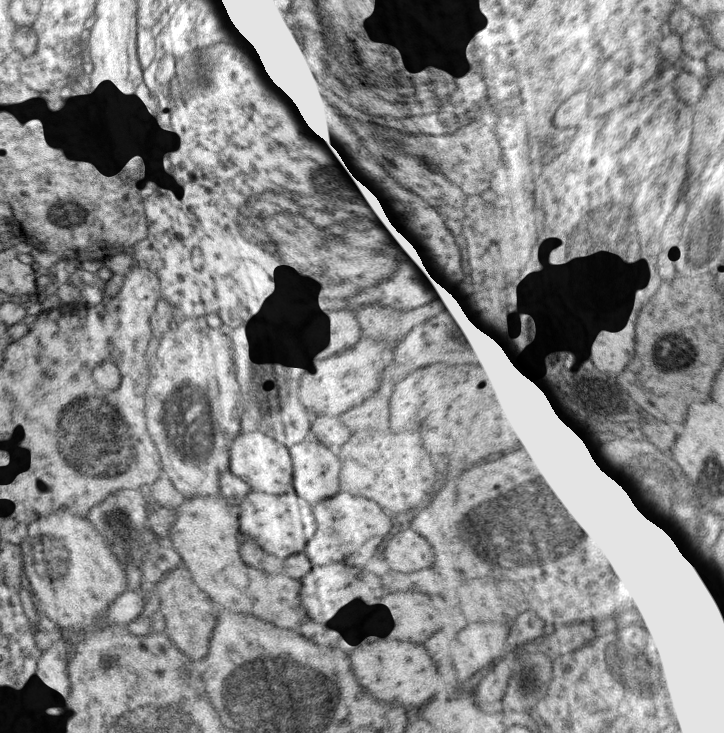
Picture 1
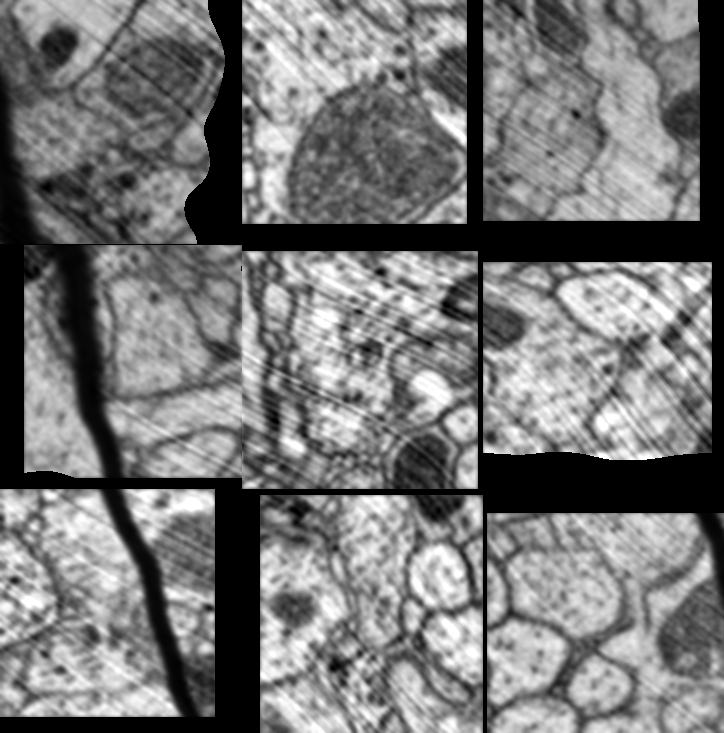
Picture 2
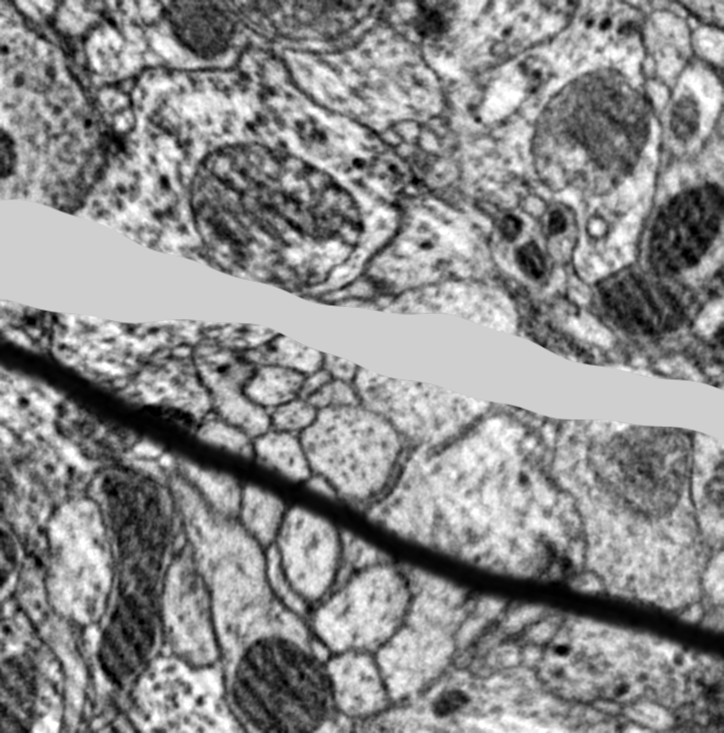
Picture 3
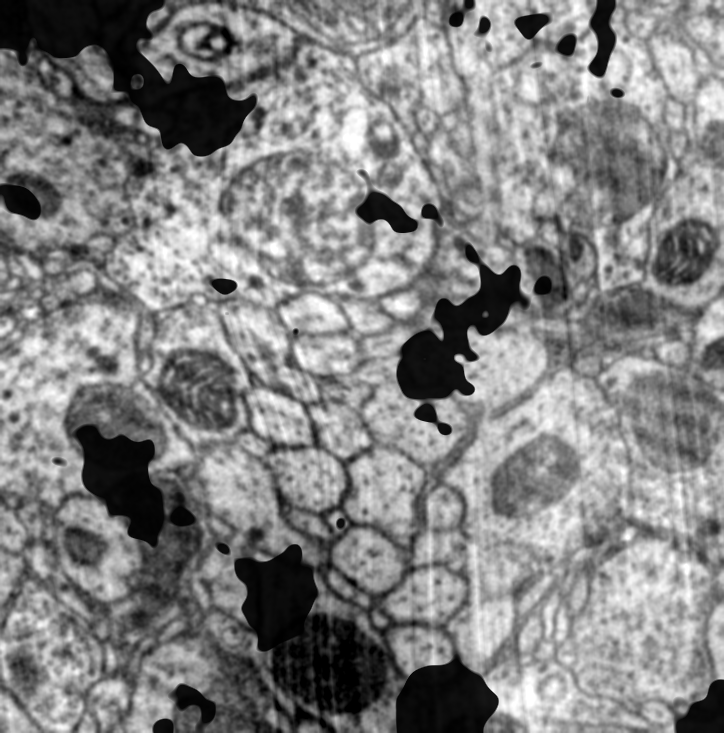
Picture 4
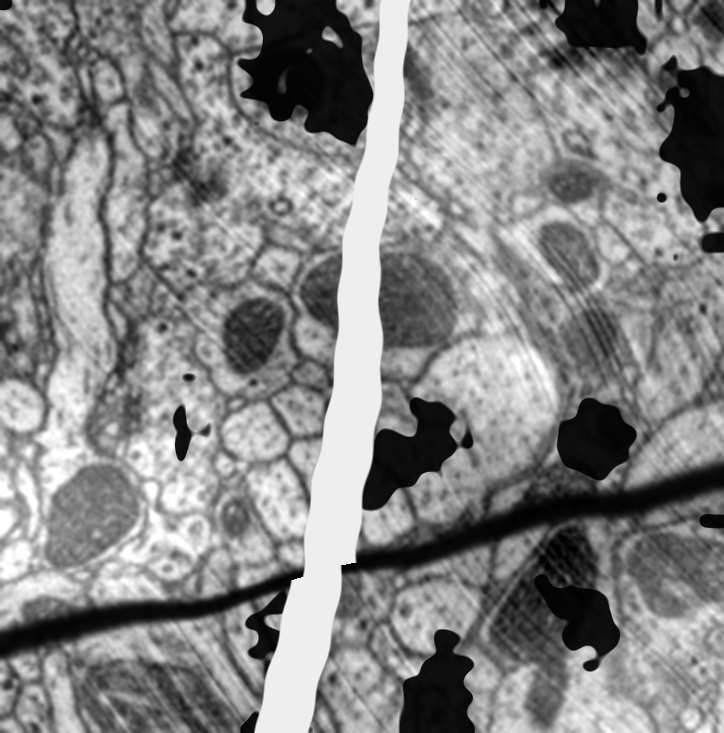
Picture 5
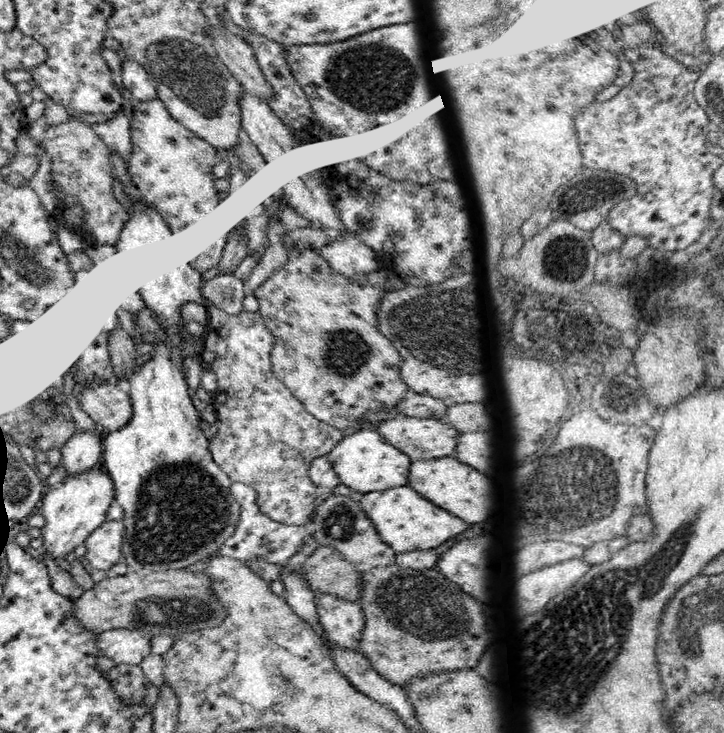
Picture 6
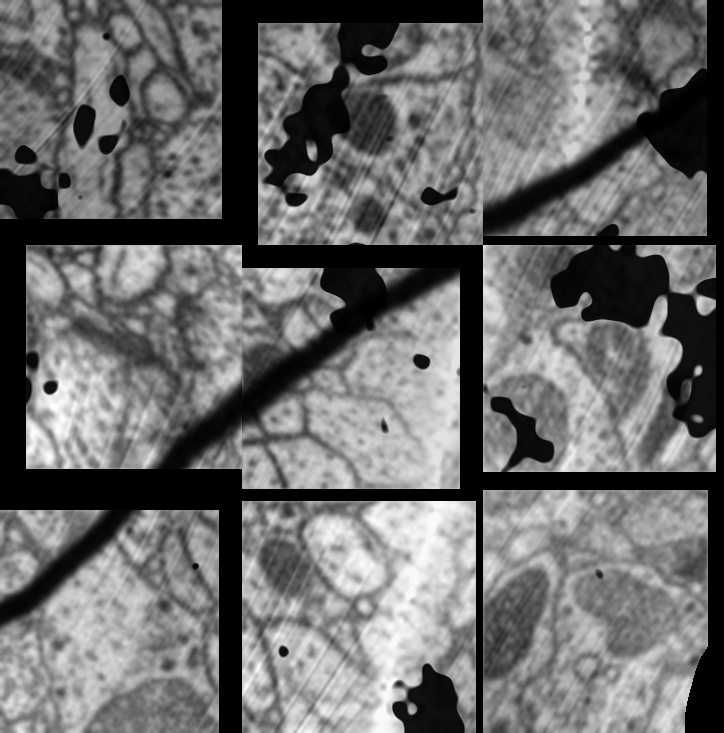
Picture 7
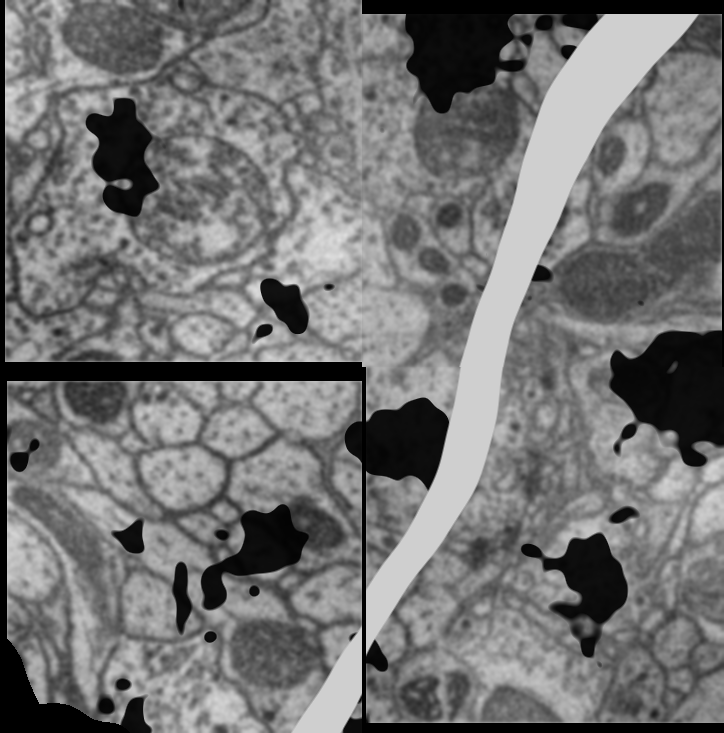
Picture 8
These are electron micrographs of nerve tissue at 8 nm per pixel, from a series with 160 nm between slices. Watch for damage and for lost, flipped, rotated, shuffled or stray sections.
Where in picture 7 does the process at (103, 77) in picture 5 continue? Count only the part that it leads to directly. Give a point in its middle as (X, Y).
(125, 32)

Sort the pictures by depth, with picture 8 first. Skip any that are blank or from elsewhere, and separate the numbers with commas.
8, 3, 4, 1, 2, 7, 5, 6

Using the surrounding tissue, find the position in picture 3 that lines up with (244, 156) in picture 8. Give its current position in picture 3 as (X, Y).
(331, 178)

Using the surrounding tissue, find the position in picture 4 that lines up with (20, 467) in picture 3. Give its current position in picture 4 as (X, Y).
(22, 459)

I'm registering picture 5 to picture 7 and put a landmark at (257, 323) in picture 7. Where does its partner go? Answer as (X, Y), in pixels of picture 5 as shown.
(237, 288)

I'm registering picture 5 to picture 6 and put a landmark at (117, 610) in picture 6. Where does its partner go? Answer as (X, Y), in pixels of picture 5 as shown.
(23, 608)

